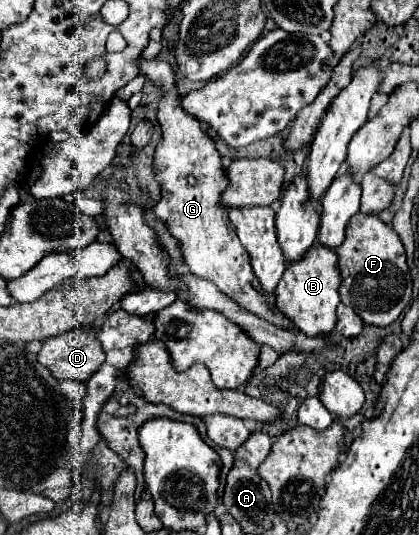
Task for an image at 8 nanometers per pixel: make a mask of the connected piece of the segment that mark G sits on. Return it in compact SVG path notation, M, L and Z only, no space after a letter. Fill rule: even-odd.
M139 57L137 63L139 75L161 89L163 95L157 105L157 121L161 125L163 139L153 155L153 169L155 179L161 185L161 199L153 207L153 213L157 215L157 219L165 221L171 235L179 239L183 261L191 273L215 283L221 293L229 293L229 297L233 297L233 301L237 301L241 309L257 313L257 317L271 321L273 325L291 329L291 321L287 321L287 317L275 309L271 299L261 293L259 281L249 263L249 253L239 243L239 237L227 217L227 209L221 207L221 193L229 183L225 167L221 163L221 155L215 149L215 141L203 129L201 121L183 111L173 67L169 65L169 61L163 61L159 57ZM187 175L193 175L197 183L189 185Z

